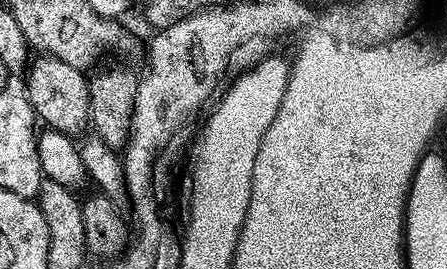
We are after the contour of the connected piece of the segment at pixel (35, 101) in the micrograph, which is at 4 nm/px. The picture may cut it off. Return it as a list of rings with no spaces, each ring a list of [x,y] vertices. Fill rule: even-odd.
[[[38,55],[29,62],[25,77],[26,98],[32,103],[37,120],[43,126],[71,135],[78,135],[82,128],[87,128],[90,120],[90,82],[83,70],[68,67],[68,63],[54,56]]]

